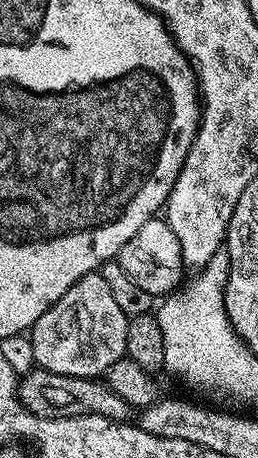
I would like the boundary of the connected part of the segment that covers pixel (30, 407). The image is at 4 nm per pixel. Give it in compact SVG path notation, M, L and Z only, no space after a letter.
M39 367L20 379L19 402L27 411L41 419L71 419L77 416L99 415L115 421L126 421L131 407L106 384L106 381L85 377L61 376Z

